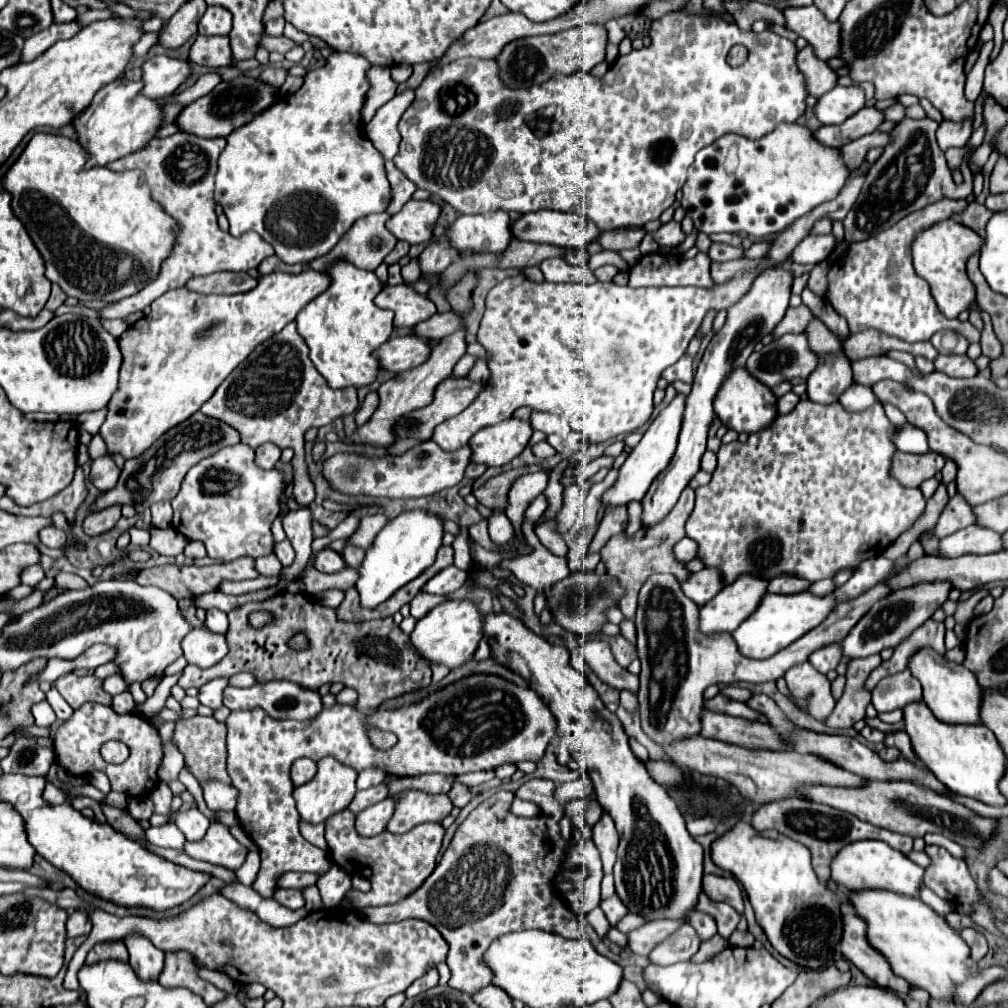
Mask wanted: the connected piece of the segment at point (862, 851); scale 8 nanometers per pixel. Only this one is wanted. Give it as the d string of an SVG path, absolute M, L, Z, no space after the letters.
M870 839L848 843L846 847L842 847L842 851L838 851L834 855L834 859L830 863L830 877L838 885L842 885L850 891L886 889L886 891L892 891L892 893L916 897L918 889L922 885L922 875L924 875L924 867L918 867L906 855L892 849L888 843L870 841Z

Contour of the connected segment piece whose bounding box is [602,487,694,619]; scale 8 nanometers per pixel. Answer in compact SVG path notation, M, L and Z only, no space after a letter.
M686 487L676 503L676 507L670 511L670 515L658 525L658 527L648 527L648 529L640 529L634 537L626 537L626 535L618 535L614 539L610 539L604 549L602 549L602 561L606 563L606 569L610 575L616 575L618 581L622 583L622 587L626 587L626 595L622 597L620 603L620 611L624 613L626 619L634 619L636 615L636 601L638 601L638 594L640 587L644 585L644 581L654 575L654 573L672 573L678 583L682 585L690 571L686 569L684 563L680 563L674 557L674 543L678 543L680 539L686 537L684 525L686 519L690 517L694 509L694 489Z

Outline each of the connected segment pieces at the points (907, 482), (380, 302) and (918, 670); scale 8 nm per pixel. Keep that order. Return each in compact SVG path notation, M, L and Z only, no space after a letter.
M898 451L894 455L890 475L902 483L902 487L918 487L922 481L934 477L944 467L946 459L938 453L924 453L924 455L912 455Z
M408 285L384 287L376 297L376 305L380 309L394 311L394 325L408 329L416 327L418 323L430 319L436 313L434 303Z
M926 647L916 651L908 663L910 673L922 685L922 701L930 707L930 711L944 723L980 723L980 699L982 689L974 683L974 675L958 663L948 661L944 655Z

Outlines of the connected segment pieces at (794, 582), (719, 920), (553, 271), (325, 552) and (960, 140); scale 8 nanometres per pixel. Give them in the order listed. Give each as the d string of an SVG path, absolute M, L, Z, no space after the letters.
M778 575L770 581L768 591L770 593L800 593L800 591L806 591L810 585L812 585L810 581L796 575Z
M700 893L698 903L694 905L692 911L708 913L708 915L716 921L718 933L720 933L724 939L728 939L728 937L734 933L734 929L736 929L736 925L738 925L738 921L740 921L740 913L738 913L738 911L734 911L734 909L732 909L730 905L726 905L726 903L714 903L712 899L708 899L706 893Z
M562 257L542 261L540 269L542 269L546 281L550 281L550 283L584 283L584 285L590 285L596 281L590 267L568 265Z
M322 549L314 559L314 569L322 573L338 573L344 569L344 559L332 549Z
M972 119L964 121L942 121L938 127L938 145L946 151L948 147L964 147L972 135Z

